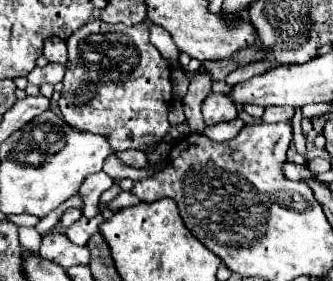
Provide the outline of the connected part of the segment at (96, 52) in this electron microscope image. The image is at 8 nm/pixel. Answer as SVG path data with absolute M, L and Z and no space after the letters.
M101 19L89 21L81 29L77 29L69 37L69 59L67 73L63 77L63 91L59 99L59 109L63 121L67 121L73 129L81 129L87 133L103 135L111 141L113 151L141 149L153 143L159 143L169 131L169 103L173 99L171 91L171 65L161 57L161 53L149 41L149 25L123 25L123 23L103 23Z

